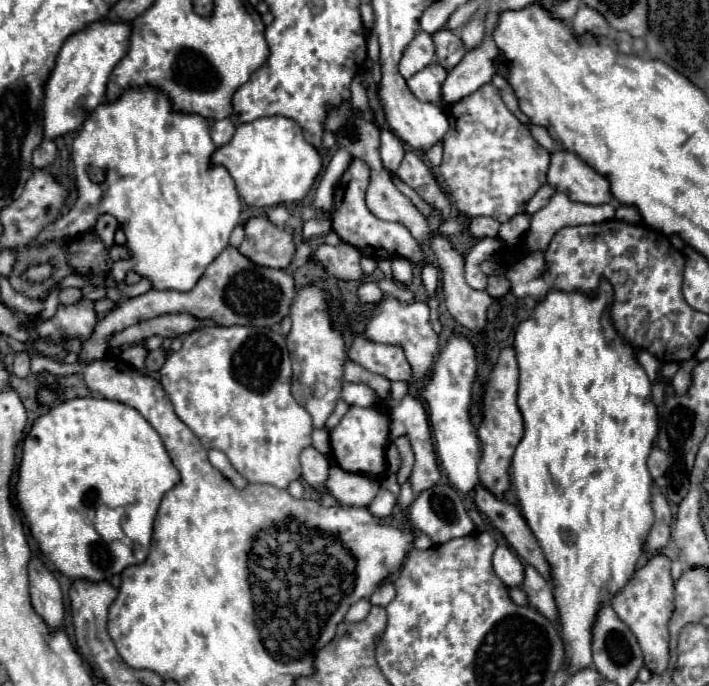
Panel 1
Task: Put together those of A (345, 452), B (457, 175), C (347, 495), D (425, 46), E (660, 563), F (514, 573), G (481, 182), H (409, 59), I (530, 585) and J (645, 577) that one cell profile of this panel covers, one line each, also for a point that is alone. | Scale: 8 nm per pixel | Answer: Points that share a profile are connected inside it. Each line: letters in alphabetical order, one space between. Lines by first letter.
A
B G
C
D H
E J
F
I

